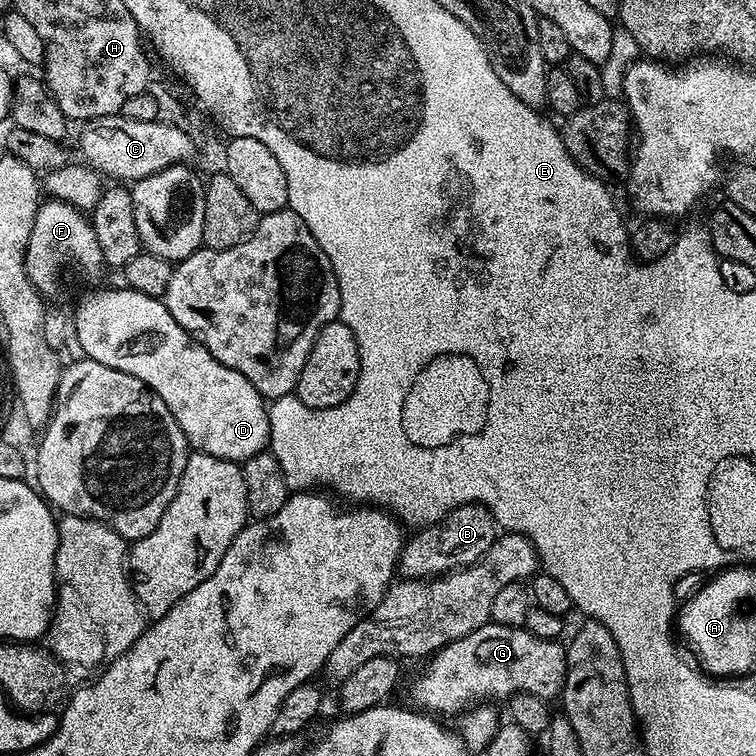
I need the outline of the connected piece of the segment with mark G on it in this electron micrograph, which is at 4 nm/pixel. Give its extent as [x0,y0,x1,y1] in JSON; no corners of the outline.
[411,622,568,714]

